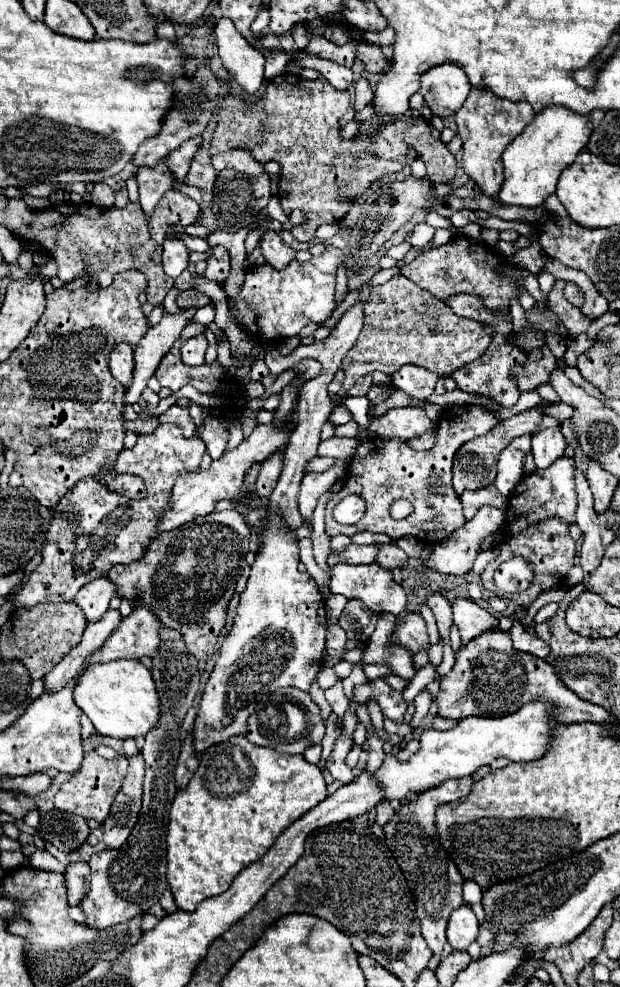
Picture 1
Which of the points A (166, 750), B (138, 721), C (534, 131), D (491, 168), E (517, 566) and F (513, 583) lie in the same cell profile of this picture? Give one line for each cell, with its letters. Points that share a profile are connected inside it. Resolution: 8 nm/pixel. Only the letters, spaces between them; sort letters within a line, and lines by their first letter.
A
B
C
D
E F

